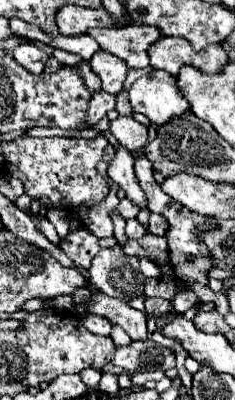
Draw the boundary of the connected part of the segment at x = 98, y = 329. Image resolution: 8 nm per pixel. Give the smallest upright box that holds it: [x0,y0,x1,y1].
[82,315,112,335]

